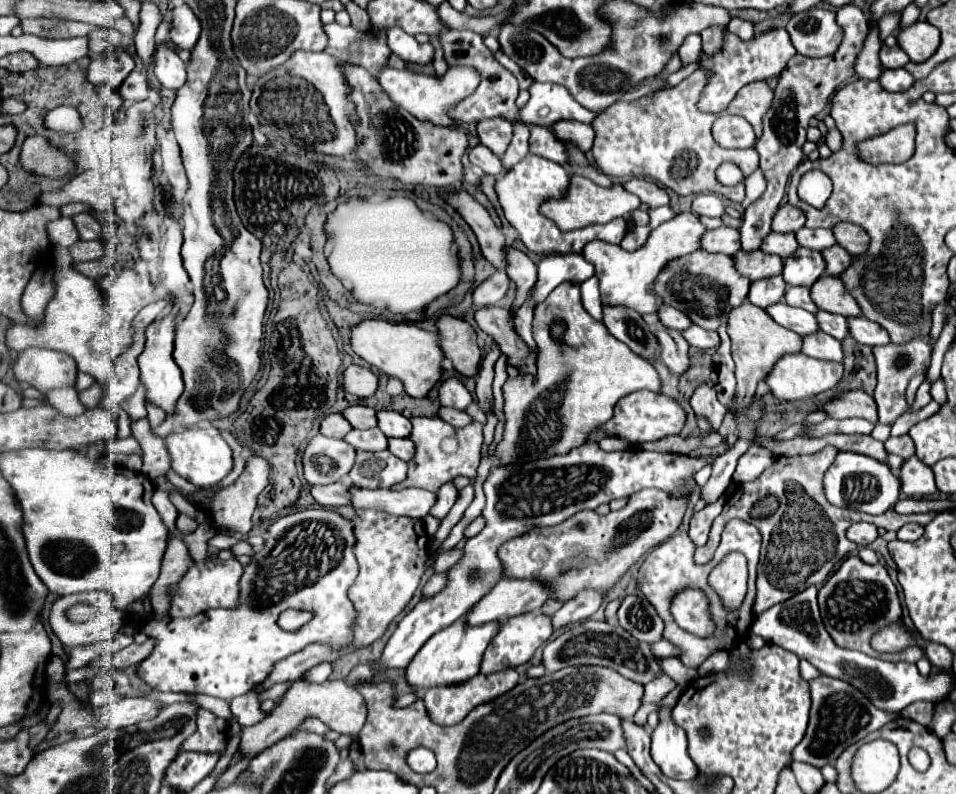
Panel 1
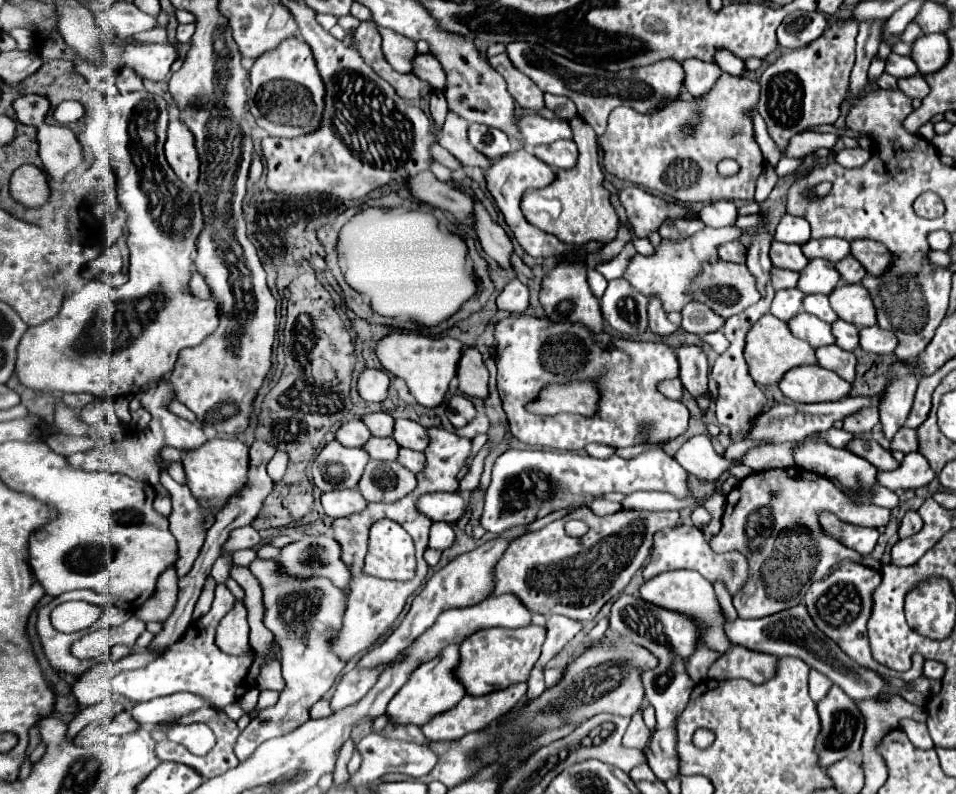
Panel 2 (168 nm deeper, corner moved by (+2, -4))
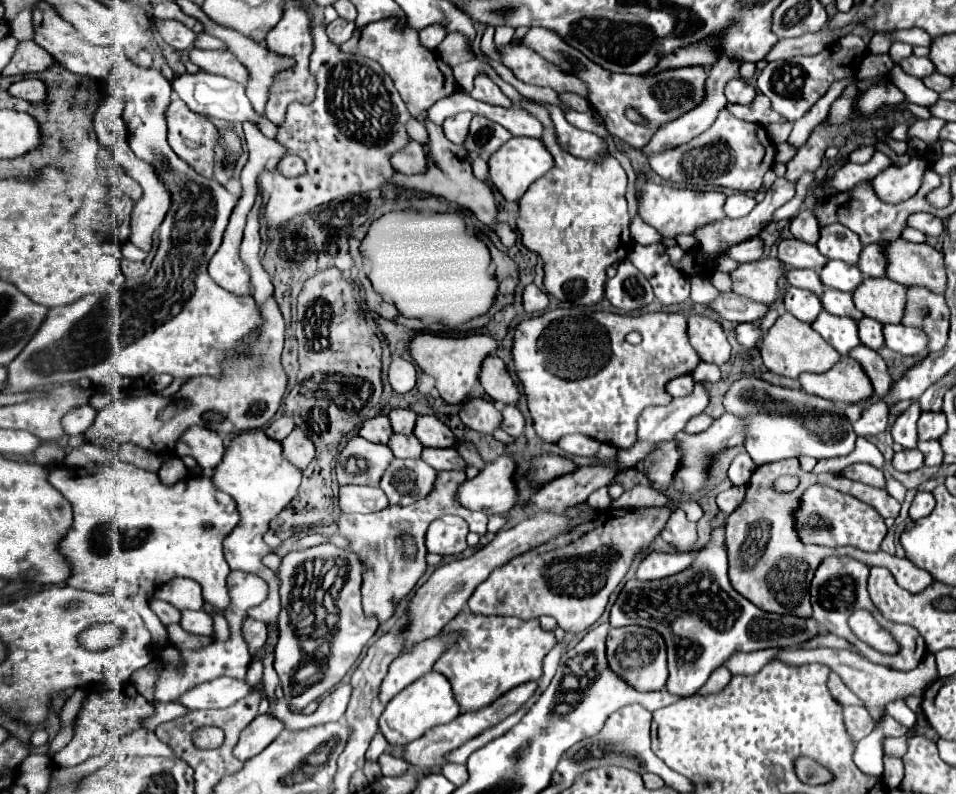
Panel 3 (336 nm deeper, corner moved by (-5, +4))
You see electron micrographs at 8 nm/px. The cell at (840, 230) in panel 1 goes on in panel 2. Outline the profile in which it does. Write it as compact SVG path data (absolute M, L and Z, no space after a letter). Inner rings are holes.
M854 240L852 256L868 270L870 276L886 274L886 270L890 270L894 262L894 254L886 250L886 246L872 240Z

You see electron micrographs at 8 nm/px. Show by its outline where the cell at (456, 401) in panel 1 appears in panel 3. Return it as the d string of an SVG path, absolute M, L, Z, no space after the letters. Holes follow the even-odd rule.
M469 398L461 404L459 418L467 428L491 434L499 426L501 414L499 414L499 410L495 408L495 404L491 400Z

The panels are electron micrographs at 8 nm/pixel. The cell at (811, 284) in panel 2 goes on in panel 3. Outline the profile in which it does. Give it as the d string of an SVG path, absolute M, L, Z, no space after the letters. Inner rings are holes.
M829 260L821 270L819 270L819 278L825 284L825 288L835 288L835 290L843 290L843 292L853 292L861 280L863 274L859 272L857 266L845 264L841 260Z

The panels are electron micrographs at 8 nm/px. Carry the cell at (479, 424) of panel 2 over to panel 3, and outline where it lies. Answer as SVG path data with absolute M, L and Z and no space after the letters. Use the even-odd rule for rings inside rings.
M497 402L497 406L501 412L501 430L507 430L509 436L519 436L523 432L523 414L511 404Z

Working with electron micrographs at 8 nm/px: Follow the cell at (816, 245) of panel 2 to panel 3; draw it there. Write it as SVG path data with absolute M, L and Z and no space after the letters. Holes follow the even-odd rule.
M829 224L821 228L821 238L817 242L817 248L821 250L821 254L825 254L825 258L857 264L863 246L859 236L853 234L847 226Z

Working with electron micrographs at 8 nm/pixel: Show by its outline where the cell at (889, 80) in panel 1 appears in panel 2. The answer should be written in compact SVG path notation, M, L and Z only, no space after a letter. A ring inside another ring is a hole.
M912 76L912 78L902 78L902 80L898 80L898 86L900 86L900 90L906 94L906 96L910 96L910 98L924 98L928 92L930 92L930 86L928 86L928 82L924 80L924 76Z

